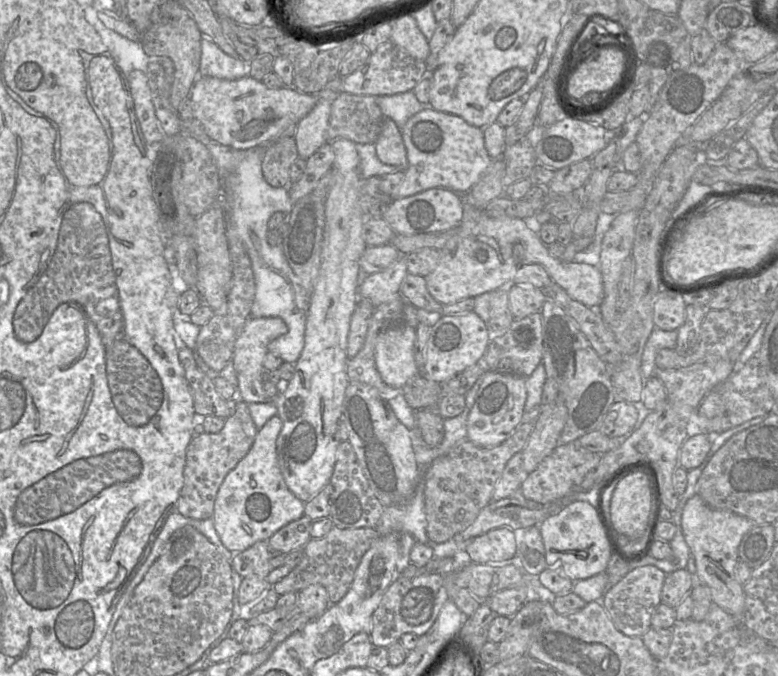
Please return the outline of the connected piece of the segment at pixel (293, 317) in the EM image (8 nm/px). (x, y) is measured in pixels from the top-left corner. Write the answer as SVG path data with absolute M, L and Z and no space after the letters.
M197 136L204 143L222 178L222 185L229 197L227 226L232 228L245 245L250 257L256 292L251 308L251 317L279 317L288 331L268 345L268 351L279 353L284 362L295 364L304 348L306 318L310 295L307 294L285 257L283 246L271 246L267 241L268 221L276 212L290 214L293 209L288 188L269 185L262 172L262 160L267 146L237 150L223 146L204 136Z

